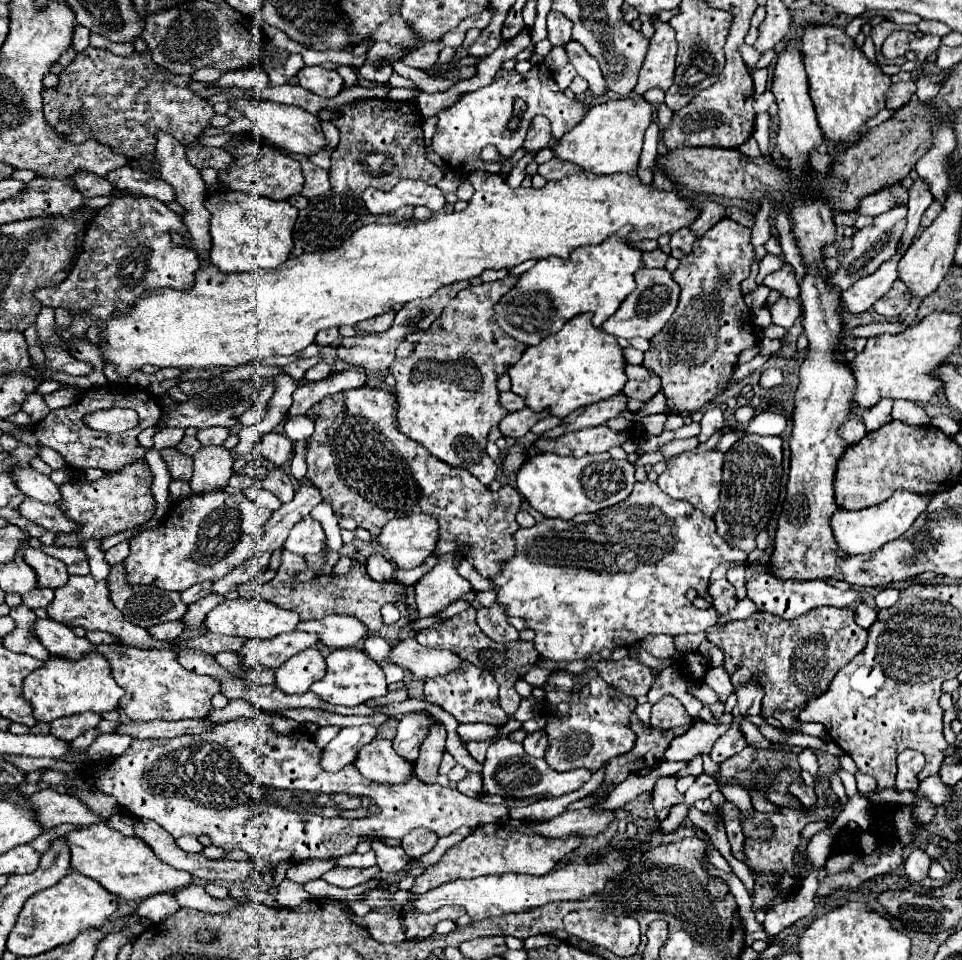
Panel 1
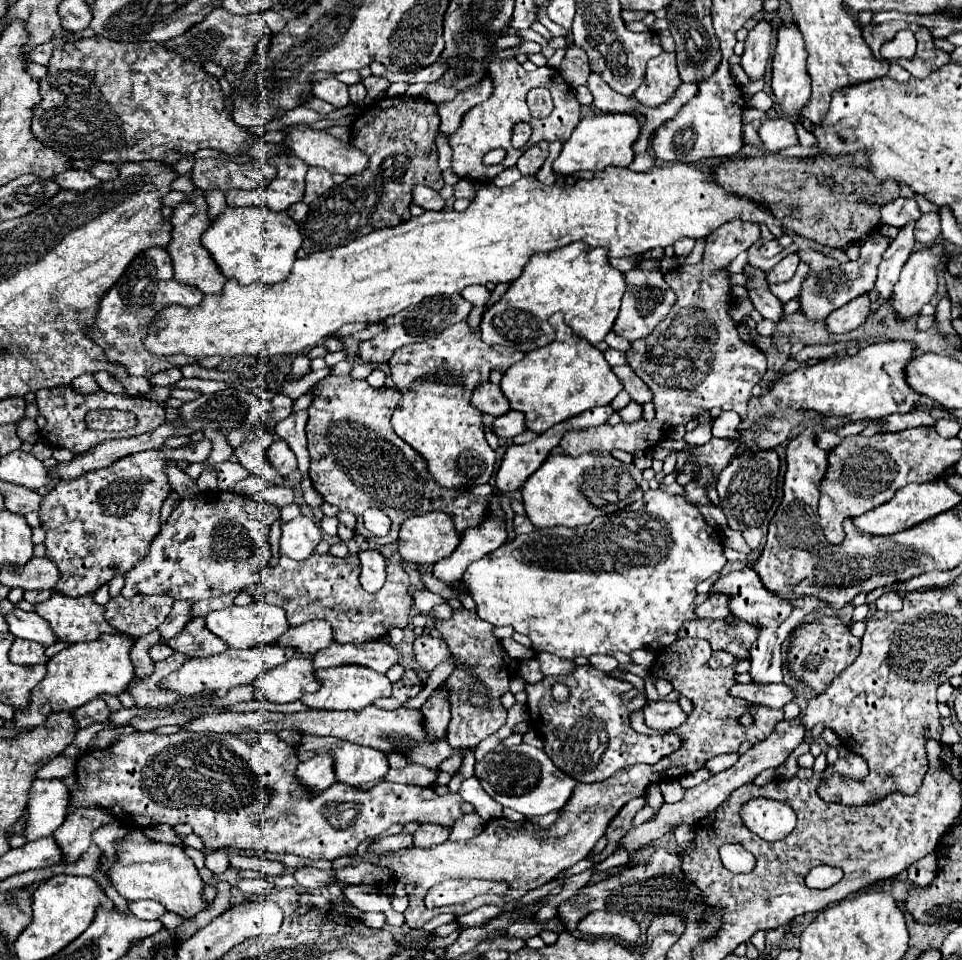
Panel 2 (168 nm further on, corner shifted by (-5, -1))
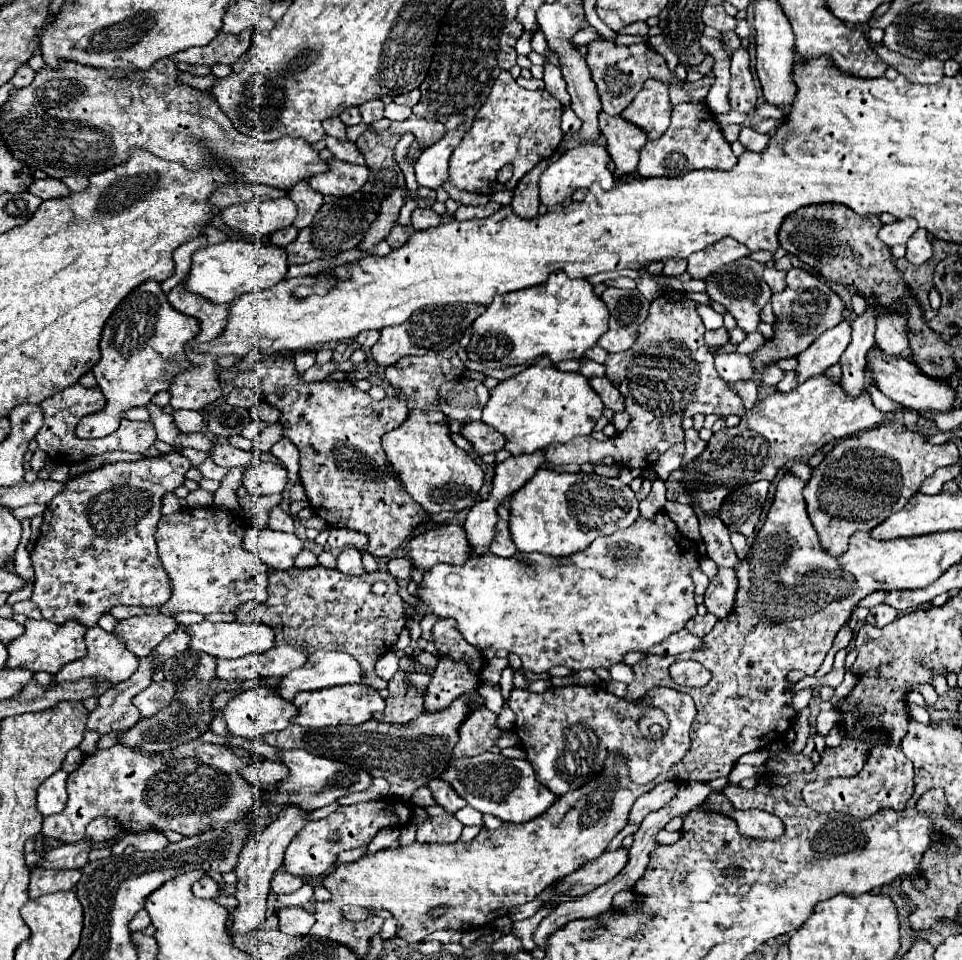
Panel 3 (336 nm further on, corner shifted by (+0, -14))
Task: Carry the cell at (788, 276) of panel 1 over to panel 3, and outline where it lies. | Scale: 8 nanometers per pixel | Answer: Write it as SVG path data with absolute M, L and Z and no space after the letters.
M766 268L764 270L764 280L770 286L770 290L774 294L778 294L780 290L786 288L786 272L784 270L776 270L776 268Z

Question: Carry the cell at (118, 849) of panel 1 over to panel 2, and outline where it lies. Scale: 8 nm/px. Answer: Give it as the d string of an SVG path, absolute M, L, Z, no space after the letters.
M133 829L123 839L115 841L115 847L117 863L109 869L109 879L117 893L127 901L153 899L181 919L195 919L199 911L209 907L209 903L203 899L205 883L199 877L195 863L179 847L149 841L141 829Z

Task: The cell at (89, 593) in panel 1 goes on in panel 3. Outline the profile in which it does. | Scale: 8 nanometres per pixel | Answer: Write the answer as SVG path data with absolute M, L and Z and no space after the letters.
M42 618L42 620L26 620L24 628L26 632L6 646L10 656L6 662L8 668L18 666L18 668L28 668L32 672L44 670L44 672L56 674L64 664L84 658L86 654L86 646L84 646L86 630L84 626L80 626L80 622L66 622L66 626L56 626L54 622L48 622L46 618Z

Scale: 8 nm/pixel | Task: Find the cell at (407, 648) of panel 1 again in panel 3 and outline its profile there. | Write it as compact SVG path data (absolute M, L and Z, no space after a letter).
M314 652L300 670L292 670L278 684L284 698L292 700L302 690L322 690L364 682L362 666L346 652Z

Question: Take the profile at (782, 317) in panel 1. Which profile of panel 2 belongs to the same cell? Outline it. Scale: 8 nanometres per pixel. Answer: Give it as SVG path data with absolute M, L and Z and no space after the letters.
M745 265L743 273L747 275L747 293L749 293L749 299L753 303L753 307L761 313L763 319L769 319L773 323L777 323L783 315L783 305L781 301L769 291L769 283L767 283L767 273L753 267L753 265Z

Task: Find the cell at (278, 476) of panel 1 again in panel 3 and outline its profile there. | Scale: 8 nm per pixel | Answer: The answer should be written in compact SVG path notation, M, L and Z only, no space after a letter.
M218 444L218 446L212 450L210 456L212 456L212 460L214 460L218 466L224 466L224 468L250 466L252 460L256 458L254 452L244 452L244 450L232 448L230 444Z

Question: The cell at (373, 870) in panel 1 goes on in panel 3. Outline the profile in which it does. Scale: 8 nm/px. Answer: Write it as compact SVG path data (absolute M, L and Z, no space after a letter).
M278 872L278 874L274 874L274 878L272 878L270 884L272 884L272 890L276 894L292 894L292 892L296 892L296 890L302 888L304 880L296 878L296 876L288 874L288 872Z

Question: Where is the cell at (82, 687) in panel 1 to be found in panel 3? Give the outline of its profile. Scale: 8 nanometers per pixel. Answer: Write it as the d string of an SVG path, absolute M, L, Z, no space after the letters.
M98 624L92 626L92 630L86 632L86 644L88 644L88 654L80 660L68 662L60 668L58 674L54 674L54 682L78 682L80 678L88 676L88 678L98 678L102 676L104 680L108 680L110 684L120 684L124 680L128 680L136 670L138 670L138 658L126 650L126 646L110 632L104 632Z

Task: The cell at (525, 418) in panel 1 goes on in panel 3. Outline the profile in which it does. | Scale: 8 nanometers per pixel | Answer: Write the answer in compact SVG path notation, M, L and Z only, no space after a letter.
M466 422L460 434L474 444L474 448L480 456L484 456L488 452L498 452L504 448L504 436L496 434L496 430L492 430L488 426L484 426L484 422Z

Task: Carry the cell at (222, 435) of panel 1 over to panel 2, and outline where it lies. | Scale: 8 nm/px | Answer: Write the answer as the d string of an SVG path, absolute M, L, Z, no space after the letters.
M201 439L199 443L189 443L177 449L161 447L161 449L151 449L151 451L141 451L133 453L127 457L117 459L109 467L89 471L77 479L71 481L59 481L49 495L41 499L41 509L39 509L39 519L41 527L45 529L45 557L51 559L59 573L61 579L53 587L53 591L67 595L67 597L83 597L89 593L95 593L99 587L107 585L113 577L117 575L127 575L147 553L153 537L157 535L161 521L159 521L159 511L163 501L171 493L169 479L165 475L165 467L169 461L177 463L181 459L185 461L205 461L211 453L211 441Z

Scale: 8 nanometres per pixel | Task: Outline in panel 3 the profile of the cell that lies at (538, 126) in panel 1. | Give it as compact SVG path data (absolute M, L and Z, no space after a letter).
M534 166L516 186L514 198L512 198L512 208L518 216L522 218L534 218L538 214L540 206L540 196L538 196L538 180L542 174L542 166Z

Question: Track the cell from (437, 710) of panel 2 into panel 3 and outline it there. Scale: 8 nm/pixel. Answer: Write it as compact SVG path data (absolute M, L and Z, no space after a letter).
M440 656L440 664L432 674L424 696L424 712L446 710L454 698L474 688L476 684L476 674L472 674L464 662L454 662L452 658Z

